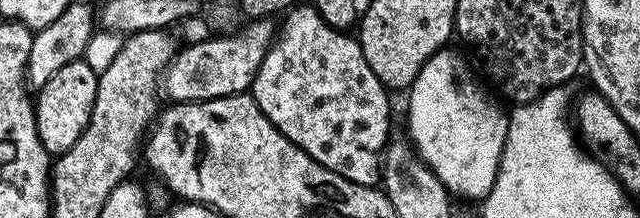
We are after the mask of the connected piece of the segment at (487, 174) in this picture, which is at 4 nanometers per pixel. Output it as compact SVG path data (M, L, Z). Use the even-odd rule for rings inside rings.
M449 50L435 52L423 65L423 69L419 69L419 77L415 77L415 81L407 88L407 96L409 95L407 138L450 196L462 195L465 199L484 201L497 180L497 166L507 137L509 116L506 108L501 108L489 96L490 88L479 78L470 60L460 50L457 50L458 52Z

